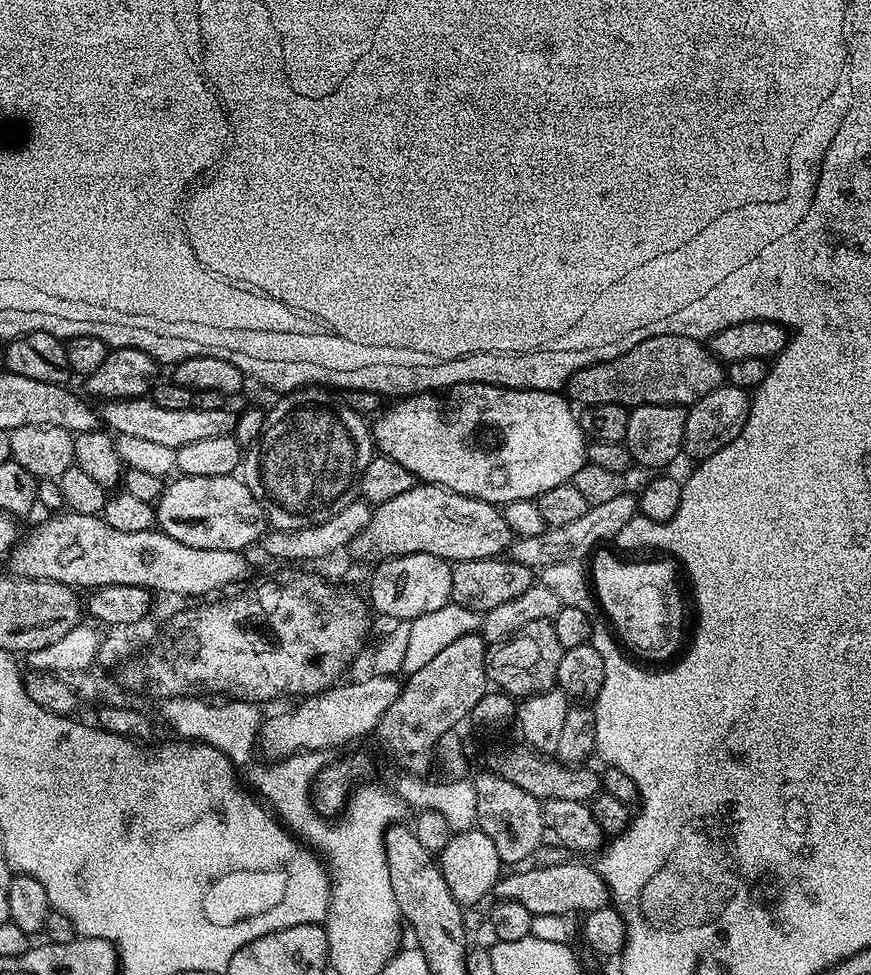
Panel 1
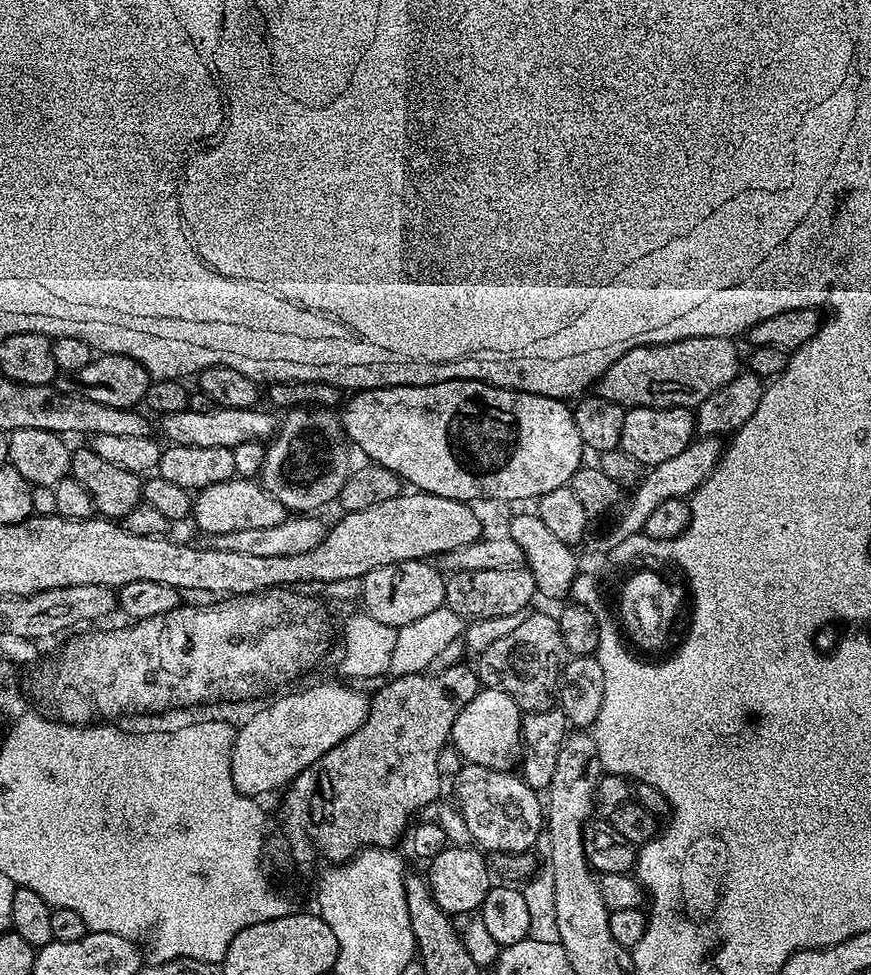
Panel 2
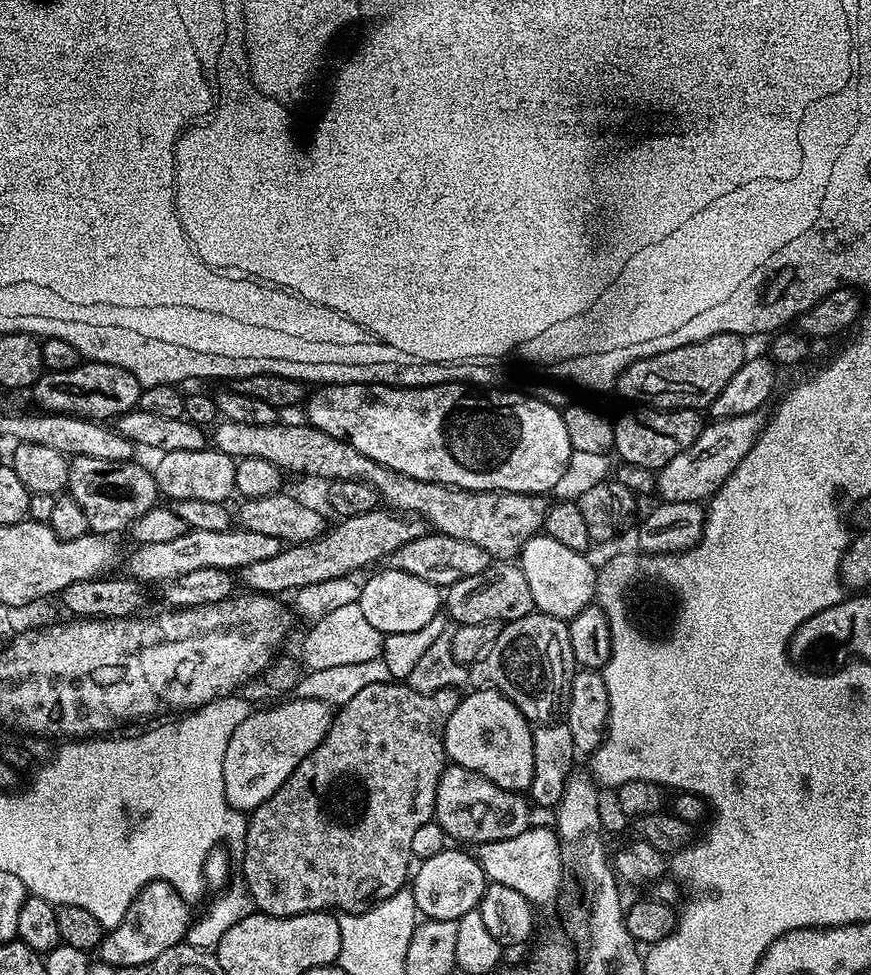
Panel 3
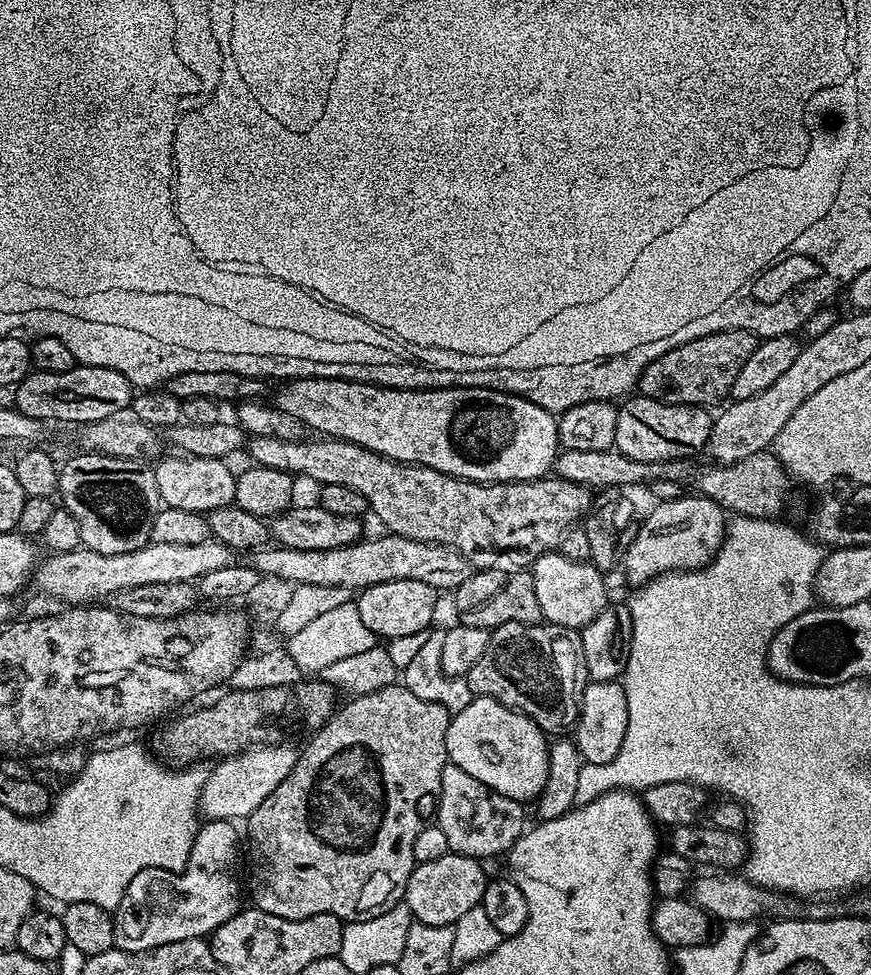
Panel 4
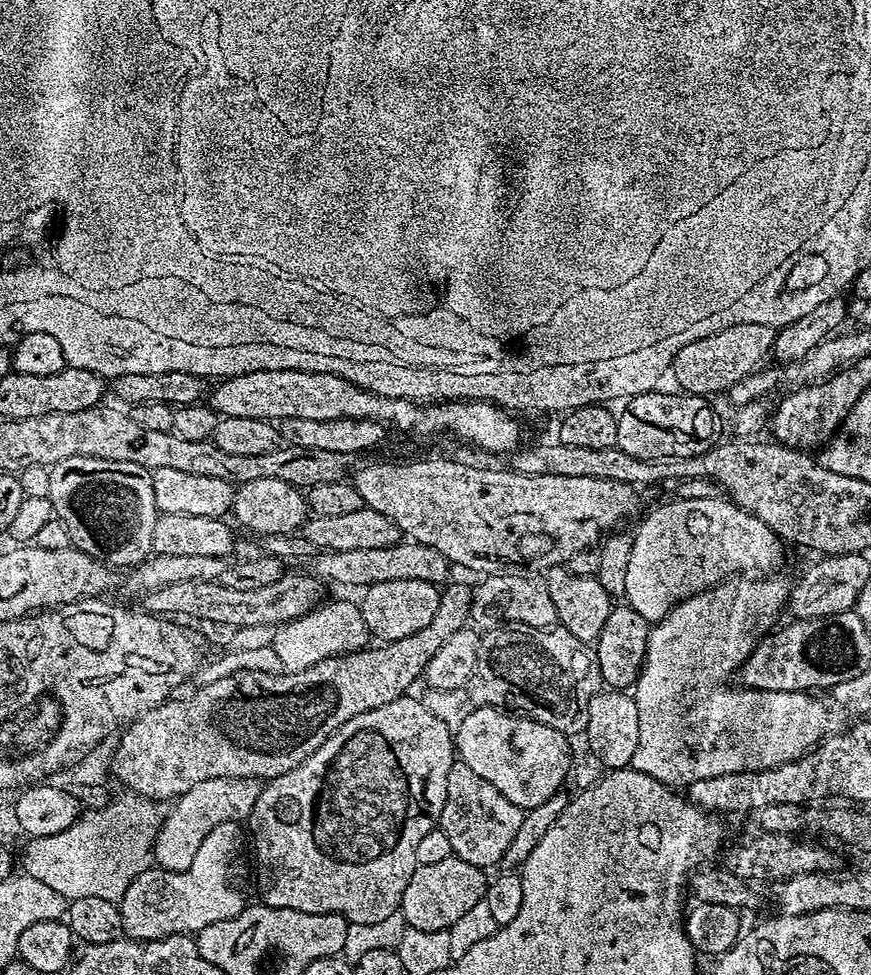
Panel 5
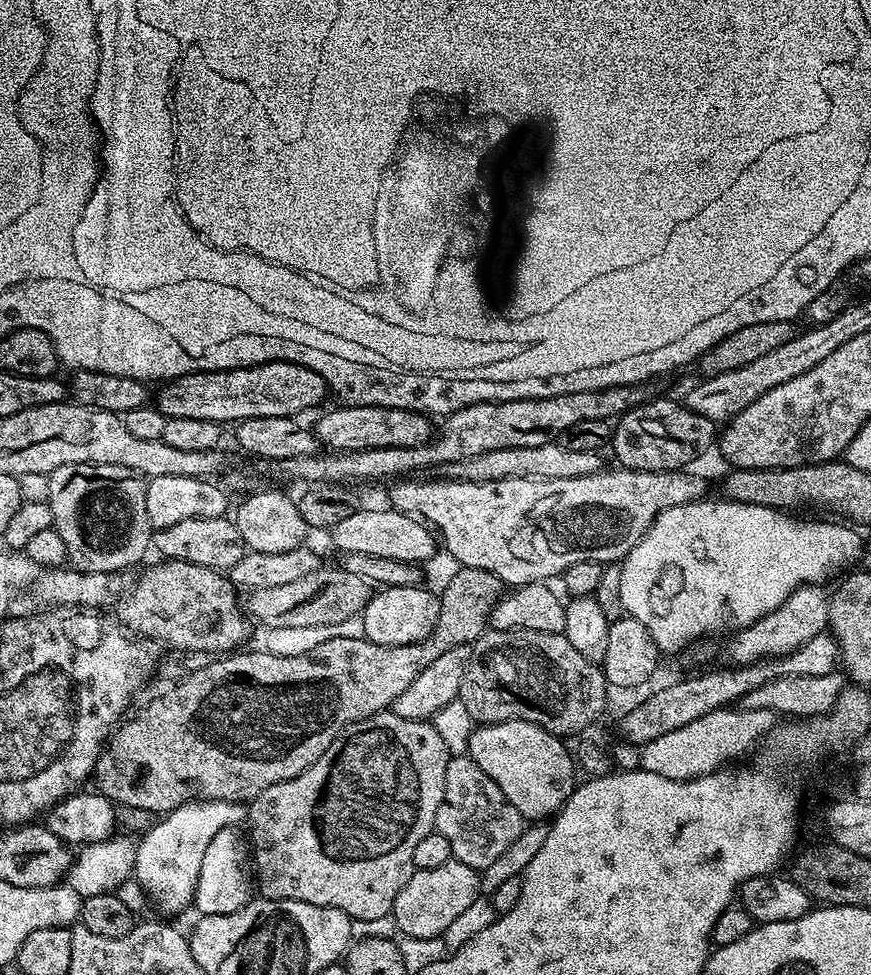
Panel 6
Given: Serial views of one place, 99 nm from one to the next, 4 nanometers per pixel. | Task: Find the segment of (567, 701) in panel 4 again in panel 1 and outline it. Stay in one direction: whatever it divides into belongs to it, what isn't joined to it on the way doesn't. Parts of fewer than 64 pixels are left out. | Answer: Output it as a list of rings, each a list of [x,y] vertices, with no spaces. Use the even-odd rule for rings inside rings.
[[[551,620],[526,622],[526,626],[522,626],[522,630],[515,632],[508,640],[491,645],[485,651],[488,679],[499,691],[507,692],[513,698],[545,692],[557,683],[558,664],[564,652],[562,642],[558,642],[558,634],[554,634]]]

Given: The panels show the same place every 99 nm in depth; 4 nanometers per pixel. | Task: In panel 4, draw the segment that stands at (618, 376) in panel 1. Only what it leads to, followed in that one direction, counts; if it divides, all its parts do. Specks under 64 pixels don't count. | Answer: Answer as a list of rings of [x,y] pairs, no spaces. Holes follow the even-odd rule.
[[[726,328],[722,332],[686,340],[684,345],[666,350],[666,354],[654,358],[654,362],[644,367],[638,385],[639,395],[667,404],[713,406],[731,393],[734,378],[738,378],[738,370],[742,370],[742,362],[754,354],[757,343],[757,337],[741,328]]]

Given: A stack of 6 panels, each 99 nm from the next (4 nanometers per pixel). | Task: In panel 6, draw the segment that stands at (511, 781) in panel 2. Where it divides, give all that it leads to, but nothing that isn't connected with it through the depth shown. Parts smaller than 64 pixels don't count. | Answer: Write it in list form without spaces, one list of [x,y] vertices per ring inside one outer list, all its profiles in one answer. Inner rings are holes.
[[[453,756],[446,766],[446,782],[442,806],[438,806],[435,831],[450,842],[450,850],[455,859],[466,866],[482,870],[490,866],[514,843],[514,838],[522,834],[526,827],[524,816],[514,810],[512,803],[502,794],[502,790],[472,761],[471,756]]]

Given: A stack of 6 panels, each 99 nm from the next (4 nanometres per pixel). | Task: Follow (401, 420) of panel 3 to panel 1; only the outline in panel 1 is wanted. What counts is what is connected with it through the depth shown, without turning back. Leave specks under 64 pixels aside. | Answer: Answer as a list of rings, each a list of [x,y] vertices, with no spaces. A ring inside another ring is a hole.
[[[456,384],[452,388],[435,392],[418,392],[414,396],[406,396],[389,403],[392,405],[376,421],[374,419],[371,421],[370,431],[374,441],[374,448],[379,455],[390,458],[394,462],[398,462],[399,465],[404,466],[406,470],[410,470],[410,474],[414,474],[417,481],[425,484],[437,484],[450,489],[451,492],[457,492],[487,504],[503,506],[519,500],[536,500],[538,496],[546,493],[546,491],[569,483],[572,476],[578,474],[580,467],[586,463],[586,437],[583,430],[580,429],[577,413],[570,407],[569,401],[561,393],[560,397],[556,392],[559,391],[545,390],[540,386],[525,390],[524,388],[499,388],[493,384]]]

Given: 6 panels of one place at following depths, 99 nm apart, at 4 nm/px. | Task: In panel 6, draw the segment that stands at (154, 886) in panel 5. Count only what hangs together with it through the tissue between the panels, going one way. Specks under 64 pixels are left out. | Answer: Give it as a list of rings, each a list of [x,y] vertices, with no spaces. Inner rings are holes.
[[[239,827],[218,830],[210,846],[206,846],[206,854],[202,858],[194,908],[200,916],[234,914],[234,910],[242,910],[242,906],[246,906],[253,896],[254,872],[250,867],[250,844],[245,833]]]

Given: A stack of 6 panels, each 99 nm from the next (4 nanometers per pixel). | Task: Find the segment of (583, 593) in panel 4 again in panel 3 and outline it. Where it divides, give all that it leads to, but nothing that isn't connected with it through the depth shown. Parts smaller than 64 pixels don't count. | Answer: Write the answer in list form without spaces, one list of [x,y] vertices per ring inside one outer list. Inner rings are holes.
[[[537,534],[524,543],[518,557],[518,566],[522,574],[526,574],[535,611],[545,612],[567,622],[595,601],[598,568],[587,558],[585,553],[570,550],[547,534]]]

